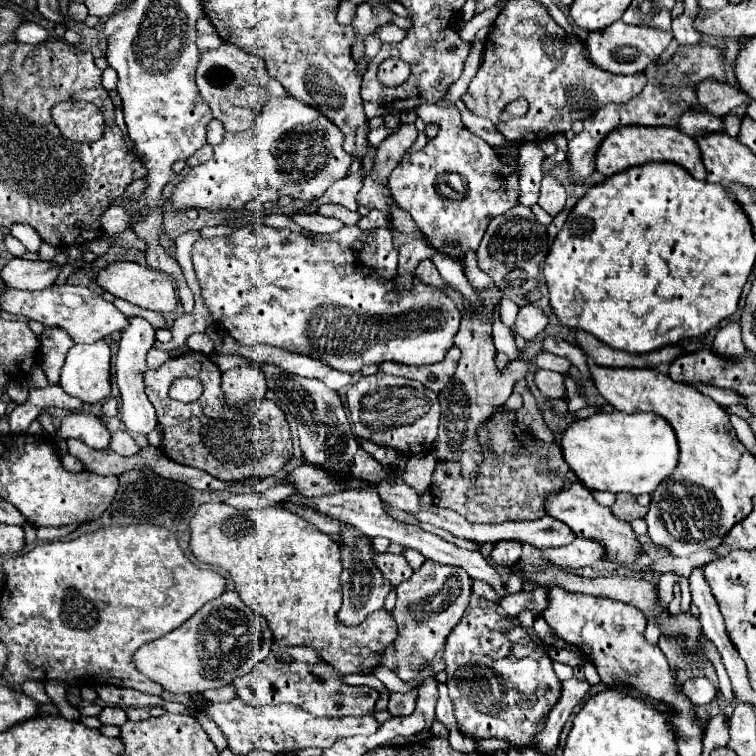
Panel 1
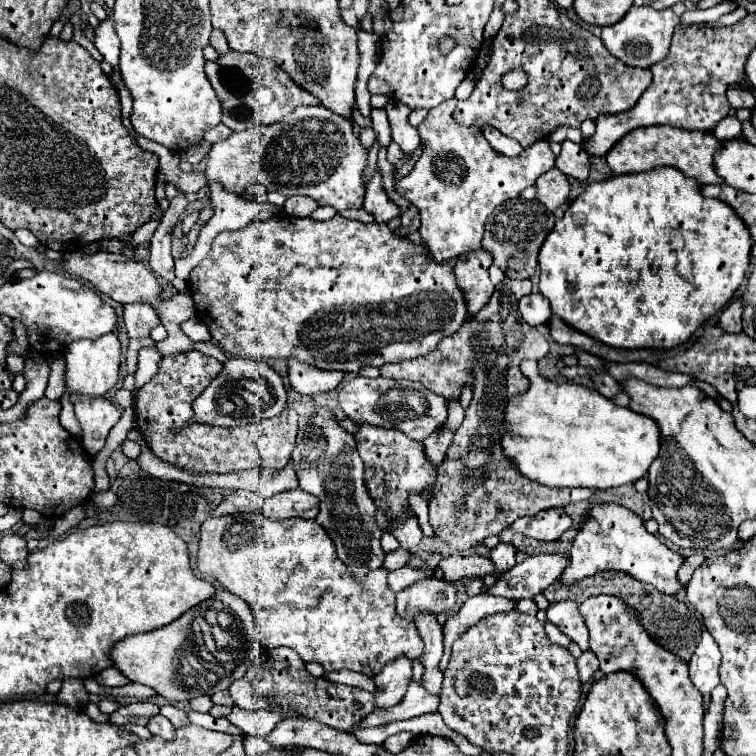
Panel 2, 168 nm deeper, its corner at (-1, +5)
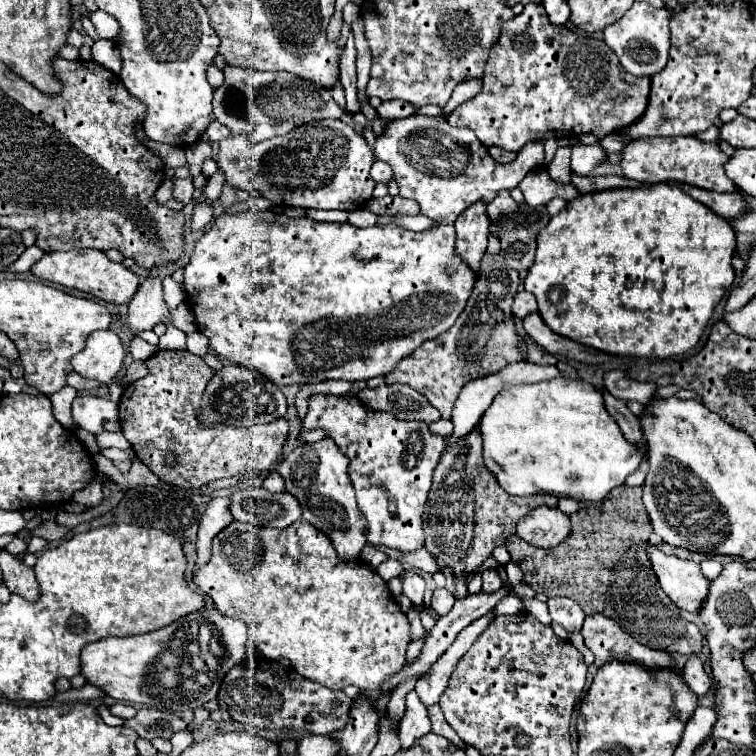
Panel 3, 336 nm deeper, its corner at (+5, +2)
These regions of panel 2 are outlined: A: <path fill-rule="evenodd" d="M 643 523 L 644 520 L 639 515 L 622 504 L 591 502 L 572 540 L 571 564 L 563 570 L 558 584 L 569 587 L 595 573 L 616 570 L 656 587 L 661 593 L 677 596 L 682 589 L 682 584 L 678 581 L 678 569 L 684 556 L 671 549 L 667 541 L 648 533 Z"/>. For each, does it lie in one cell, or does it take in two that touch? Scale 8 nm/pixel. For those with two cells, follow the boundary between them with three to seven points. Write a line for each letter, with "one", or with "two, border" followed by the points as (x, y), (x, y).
A: one

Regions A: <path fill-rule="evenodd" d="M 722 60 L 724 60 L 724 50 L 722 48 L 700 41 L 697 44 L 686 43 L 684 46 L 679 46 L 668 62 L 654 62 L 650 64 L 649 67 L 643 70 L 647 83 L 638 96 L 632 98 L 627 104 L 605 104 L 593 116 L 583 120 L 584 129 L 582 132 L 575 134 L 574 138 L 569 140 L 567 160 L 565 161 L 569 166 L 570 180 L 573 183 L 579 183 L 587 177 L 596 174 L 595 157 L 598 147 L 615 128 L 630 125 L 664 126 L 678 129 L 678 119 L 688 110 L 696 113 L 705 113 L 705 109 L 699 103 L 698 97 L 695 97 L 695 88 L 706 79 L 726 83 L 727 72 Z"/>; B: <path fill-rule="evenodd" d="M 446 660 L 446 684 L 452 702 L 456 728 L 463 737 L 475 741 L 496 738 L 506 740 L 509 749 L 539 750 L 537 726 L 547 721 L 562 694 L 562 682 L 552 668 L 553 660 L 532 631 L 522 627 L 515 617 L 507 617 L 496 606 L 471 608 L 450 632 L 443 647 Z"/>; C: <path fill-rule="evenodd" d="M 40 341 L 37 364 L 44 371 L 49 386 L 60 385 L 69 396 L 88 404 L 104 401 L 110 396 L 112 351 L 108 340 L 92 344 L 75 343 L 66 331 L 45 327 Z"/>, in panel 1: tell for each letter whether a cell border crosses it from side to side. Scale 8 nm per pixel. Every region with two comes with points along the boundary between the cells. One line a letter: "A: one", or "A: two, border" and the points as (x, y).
A: one
B: one
C: two, border (75, 343), (66, 353), (64, 363), (58, 375), (59, 384)

